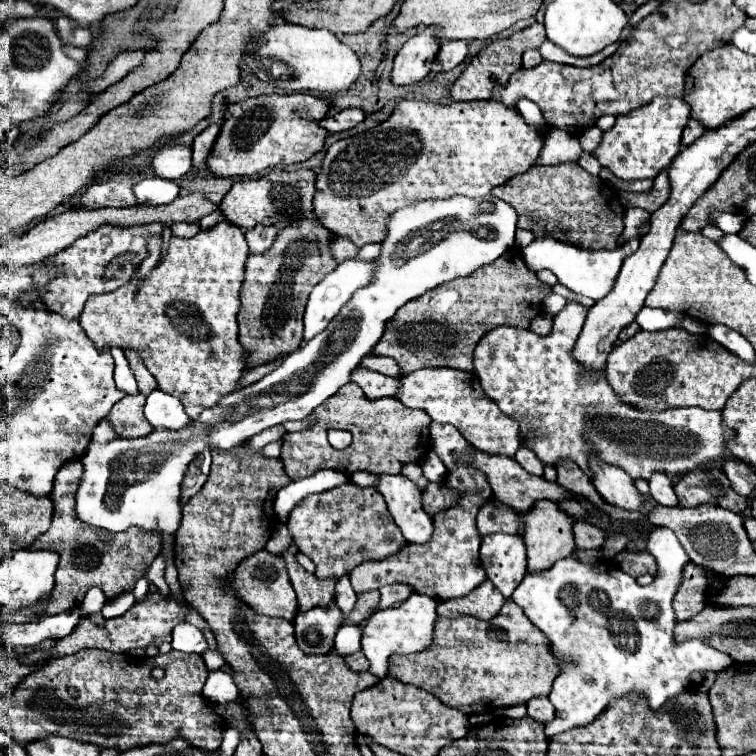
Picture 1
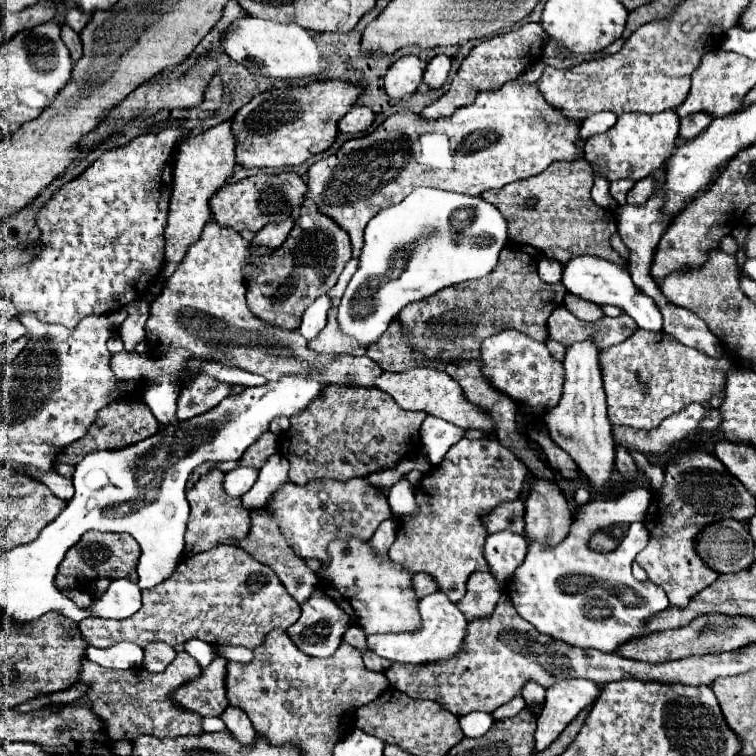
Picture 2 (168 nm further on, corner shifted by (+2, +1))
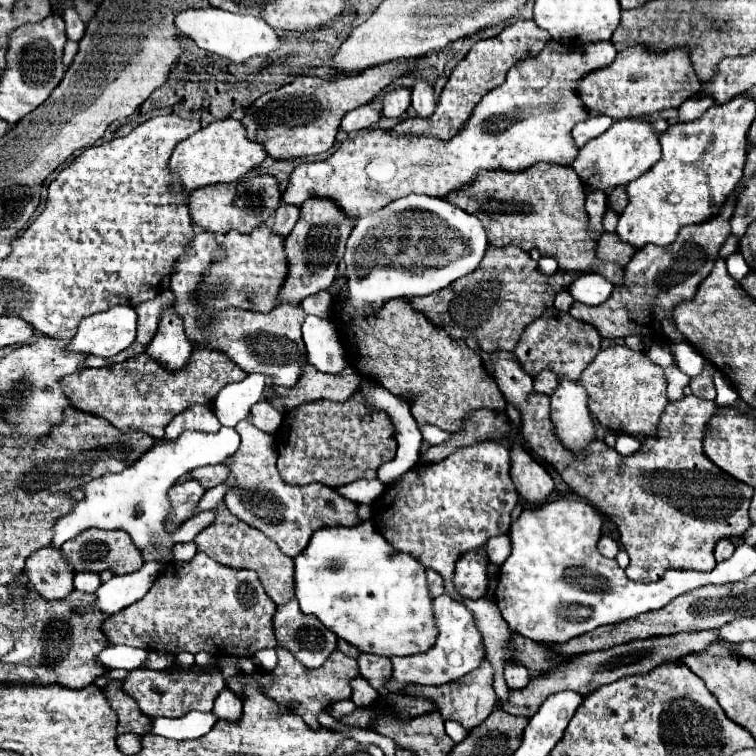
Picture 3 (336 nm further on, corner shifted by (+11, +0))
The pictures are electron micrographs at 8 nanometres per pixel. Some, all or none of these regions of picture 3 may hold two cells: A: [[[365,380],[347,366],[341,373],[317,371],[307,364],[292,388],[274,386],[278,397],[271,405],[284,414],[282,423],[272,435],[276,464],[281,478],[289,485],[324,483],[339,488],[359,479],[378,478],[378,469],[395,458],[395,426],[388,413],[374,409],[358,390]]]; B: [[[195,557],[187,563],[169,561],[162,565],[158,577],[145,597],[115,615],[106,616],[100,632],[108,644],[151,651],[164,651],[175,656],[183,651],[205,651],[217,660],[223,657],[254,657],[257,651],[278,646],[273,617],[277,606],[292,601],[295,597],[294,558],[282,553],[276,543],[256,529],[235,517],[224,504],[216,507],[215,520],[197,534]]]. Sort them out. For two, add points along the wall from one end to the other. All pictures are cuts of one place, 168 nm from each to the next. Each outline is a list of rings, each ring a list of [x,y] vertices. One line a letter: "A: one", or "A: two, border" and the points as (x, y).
A: two, border (358, 390), (345, 400), (316, 398), (303, 402), (284, 414)
B: two, border (198, 551), (206, 553), (219, 563), (252, 569), (258, 575), (266, 594), (277, 605)

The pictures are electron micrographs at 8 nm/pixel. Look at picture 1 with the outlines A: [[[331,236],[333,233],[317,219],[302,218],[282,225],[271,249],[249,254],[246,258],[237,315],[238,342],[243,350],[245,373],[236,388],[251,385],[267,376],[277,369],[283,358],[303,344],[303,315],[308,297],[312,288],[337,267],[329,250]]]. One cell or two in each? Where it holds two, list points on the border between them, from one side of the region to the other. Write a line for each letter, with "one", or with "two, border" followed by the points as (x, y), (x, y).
A: two, border (282, 358), (267, 361), (245, 370)

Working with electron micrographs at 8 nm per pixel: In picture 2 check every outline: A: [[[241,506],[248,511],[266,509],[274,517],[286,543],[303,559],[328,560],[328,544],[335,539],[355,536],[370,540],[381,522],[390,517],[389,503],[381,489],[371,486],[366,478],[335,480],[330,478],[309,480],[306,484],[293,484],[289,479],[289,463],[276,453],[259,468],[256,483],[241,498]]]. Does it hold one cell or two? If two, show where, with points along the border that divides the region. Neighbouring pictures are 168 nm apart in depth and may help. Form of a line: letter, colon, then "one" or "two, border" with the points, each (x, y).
A: two, border (289, 479), (266, 501), (265, 508)

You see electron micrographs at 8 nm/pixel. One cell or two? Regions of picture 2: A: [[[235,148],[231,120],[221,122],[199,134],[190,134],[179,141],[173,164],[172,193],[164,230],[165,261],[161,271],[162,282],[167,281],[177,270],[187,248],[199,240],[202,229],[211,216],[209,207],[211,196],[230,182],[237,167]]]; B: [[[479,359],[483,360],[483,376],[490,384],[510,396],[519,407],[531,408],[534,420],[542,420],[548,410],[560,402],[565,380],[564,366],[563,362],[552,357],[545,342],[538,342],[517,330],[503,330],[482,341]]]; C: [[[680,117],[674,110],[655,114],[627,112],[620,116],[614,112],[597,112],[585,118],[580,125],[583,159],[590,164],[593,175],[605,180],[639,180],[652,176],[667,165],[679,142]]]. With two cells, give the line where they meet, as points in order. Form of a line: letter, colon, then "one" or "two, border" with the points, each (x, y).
A: one
B: one
C: two, border (617, 116), (616, 121), (608, 129), (591, 135), (582, 142)

